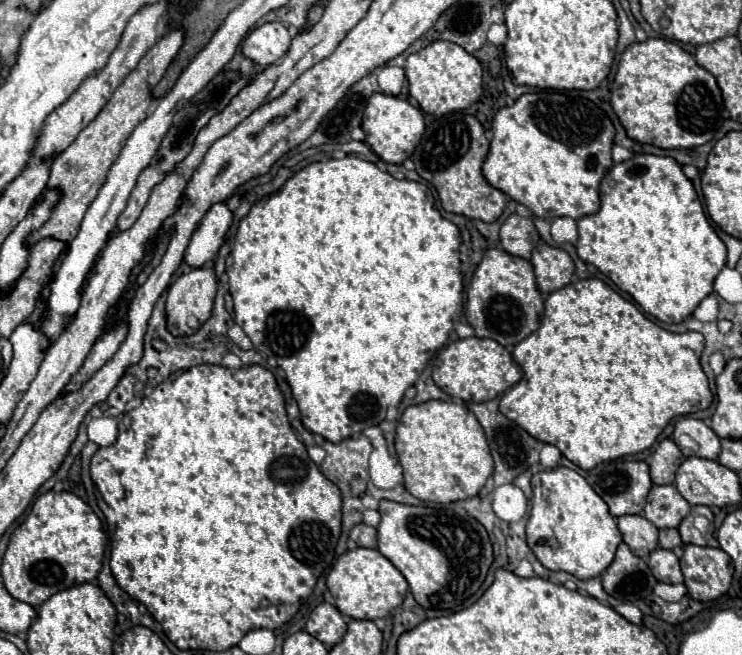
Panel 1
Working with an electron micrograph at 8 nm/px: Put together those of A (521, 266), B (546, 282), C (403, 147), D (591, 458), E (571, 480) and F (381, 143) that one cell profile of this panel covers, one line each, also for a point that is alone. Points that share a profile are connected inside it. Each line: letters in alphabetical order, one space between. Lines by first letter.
A
B
C F
D
E

